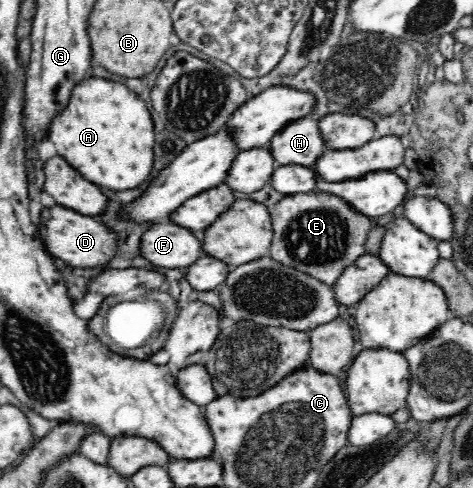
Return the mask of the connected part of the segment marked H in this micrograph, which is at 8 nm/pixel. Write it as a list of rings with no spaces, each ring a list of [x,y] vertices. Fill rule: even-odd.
[[[303,117],[294,120],[292,123],[287,123],[285,128],[278,131],[271,139],[267,148],[270,150],[277,166],[300,164],[302,166],[312,166],[318,161],[318,158],[322,157],[322,152],[326,150],[324,144],[325,140],[322,139],[318,121],[310,117]]]

